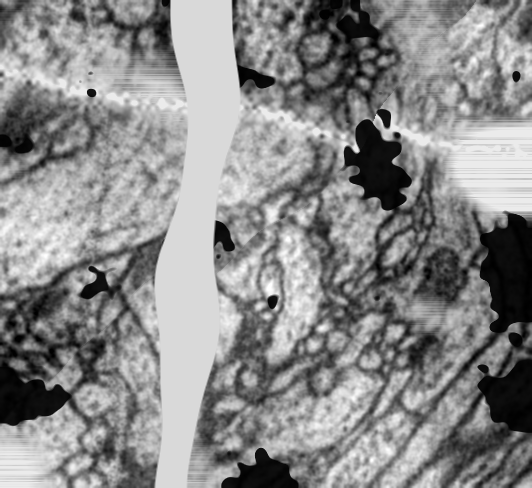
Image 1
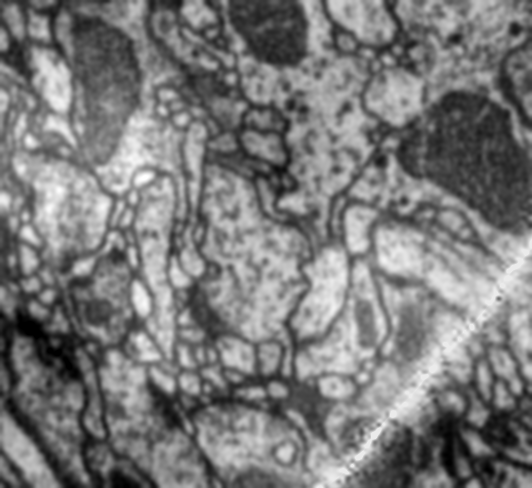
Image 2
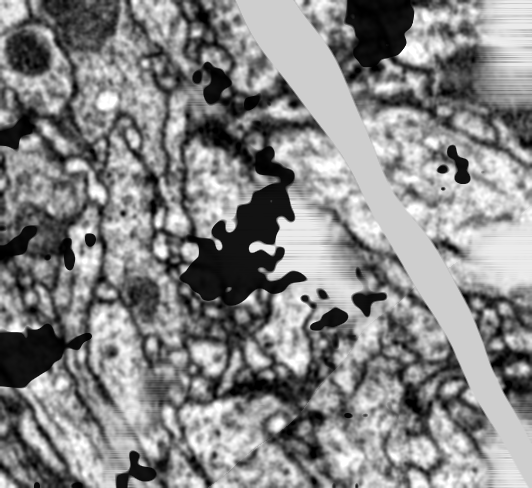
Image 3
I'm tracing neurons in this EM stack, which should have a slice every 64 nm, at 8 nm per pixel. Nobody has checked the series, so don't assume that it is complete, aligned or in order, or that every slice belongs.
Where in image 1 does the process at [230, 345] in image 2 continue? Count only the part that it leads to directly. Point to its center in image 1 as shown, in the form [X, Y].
[399, 246]

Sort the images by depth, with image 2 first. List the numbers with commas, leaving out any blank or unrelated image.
2, 3, 1

